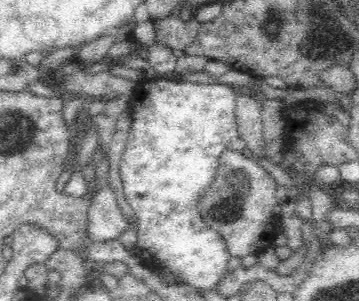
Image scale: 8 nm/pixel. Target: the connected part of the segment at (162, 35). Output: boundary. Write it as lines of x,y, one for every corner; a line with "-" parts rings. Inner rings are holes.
168,16
164,20
156,20
154,22
154,30
158,36
158,40
174,50
186,50
194,38
200,32
202,22
198,22
196,18
192,18
190,22
180,22
180,16

